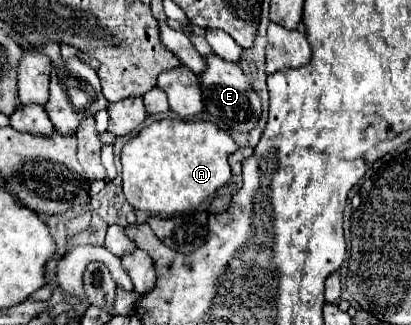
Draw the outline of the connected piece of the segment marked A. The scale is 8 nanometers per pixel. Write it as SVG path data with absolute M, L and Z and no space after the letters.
M159 120L151 126L143 128L135 138L131 138L121 152L121 164L123 164L123 194L125 200L135 208L143 212L153 214L183 214L187 210L197 208L203 200L213 196L221 186L225 186L231 178L229 168L229 154L237 150L237 144L233 138L217 128L213 122L205 120Z

